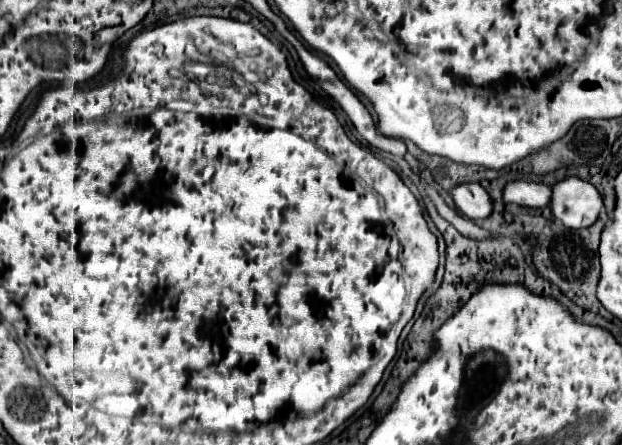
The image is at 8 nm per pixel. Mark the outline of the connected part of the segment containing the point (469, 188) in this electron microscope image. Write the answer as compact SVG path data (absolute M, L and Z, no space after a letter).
M459 184L451 190L457 208L471 220L483 220L493 212L493 198L479 184Z

